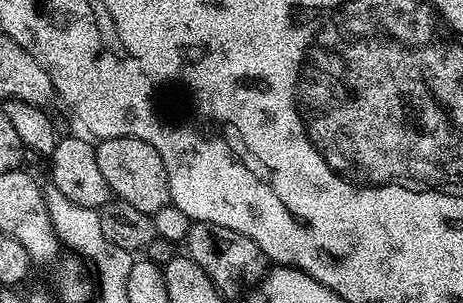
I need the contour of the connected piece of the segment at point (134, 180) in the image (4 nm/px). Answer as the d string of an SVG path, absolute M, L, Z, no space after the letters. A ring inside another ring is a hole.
M128 136L103 138L95 145L94 151L100 173L104 180L108 180L108 188L117 201L132 204L136 212L151 216L160 212L160 208L171 205L168 172L164 168L164 160L160 160L160 152L156 152L152 144Z

